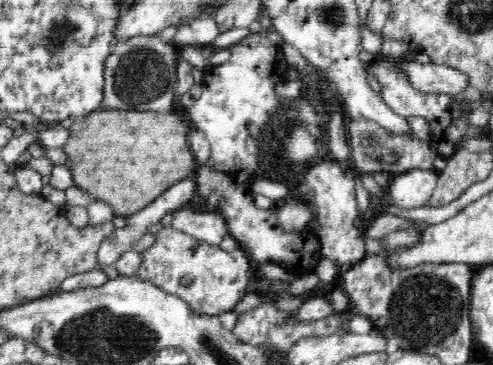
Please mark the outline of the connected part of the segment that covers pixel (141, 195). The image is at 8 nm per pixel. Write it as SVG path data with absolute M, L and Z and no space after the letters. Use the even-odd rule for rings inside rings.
M94 111L74 121L68 130L68 139L62 148L75 186L102 197L116 216L126 217L140 211L198 166L187 142L188 125L184 125L176 113ZM174 135L180 135L176 143Z

